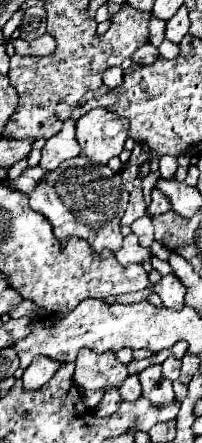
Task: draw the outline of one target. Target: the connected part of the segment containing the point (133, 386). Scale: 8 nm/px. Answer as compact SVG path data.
M131 374L125 378L123 386L119 386L119 394L123 400L137 400L141 396L141 384L139 384L139 374Z

